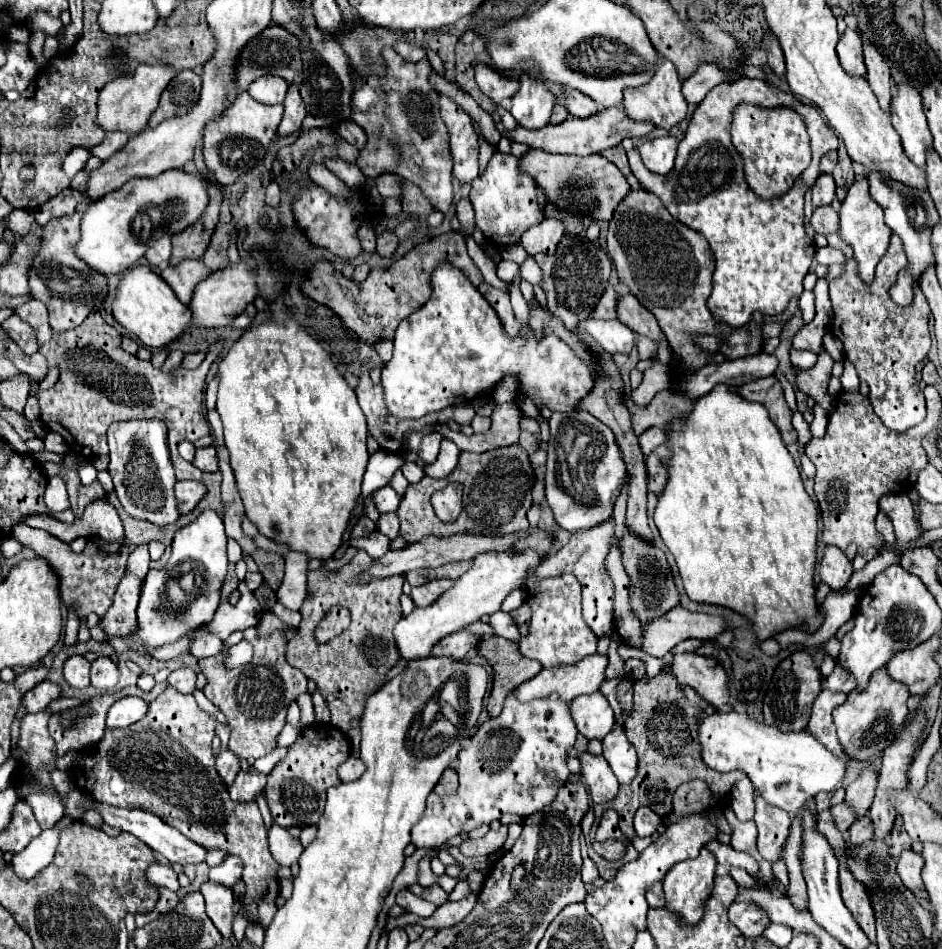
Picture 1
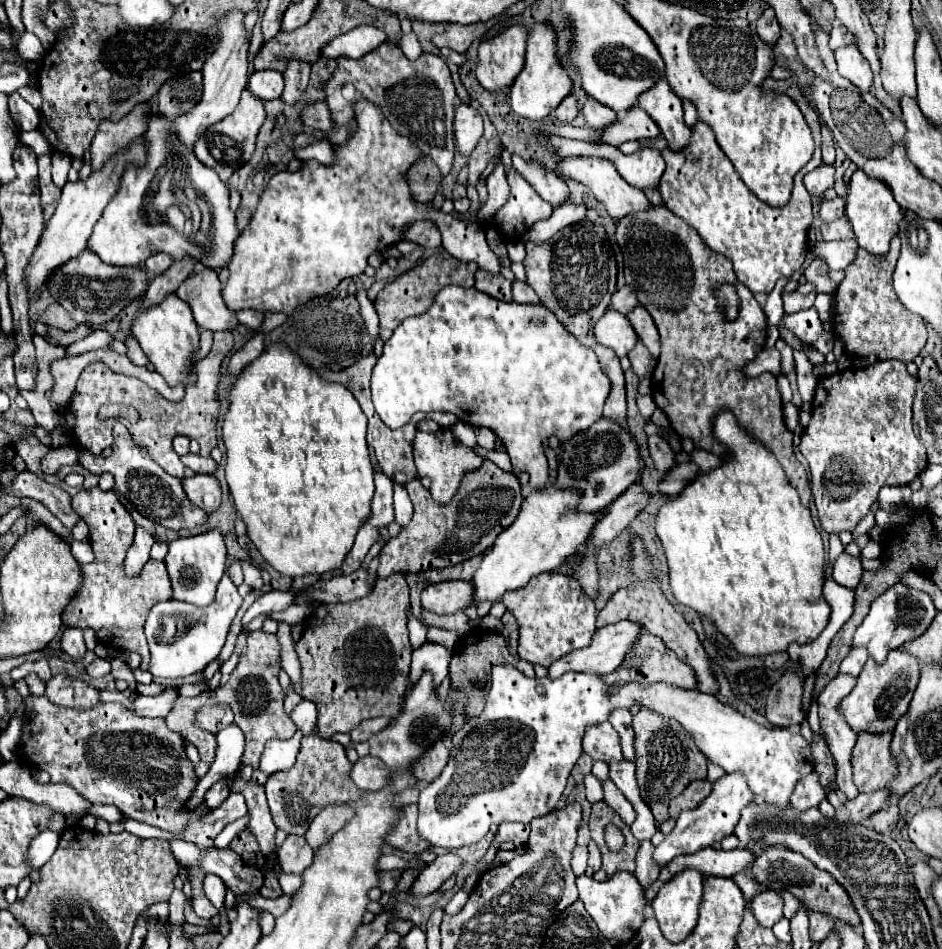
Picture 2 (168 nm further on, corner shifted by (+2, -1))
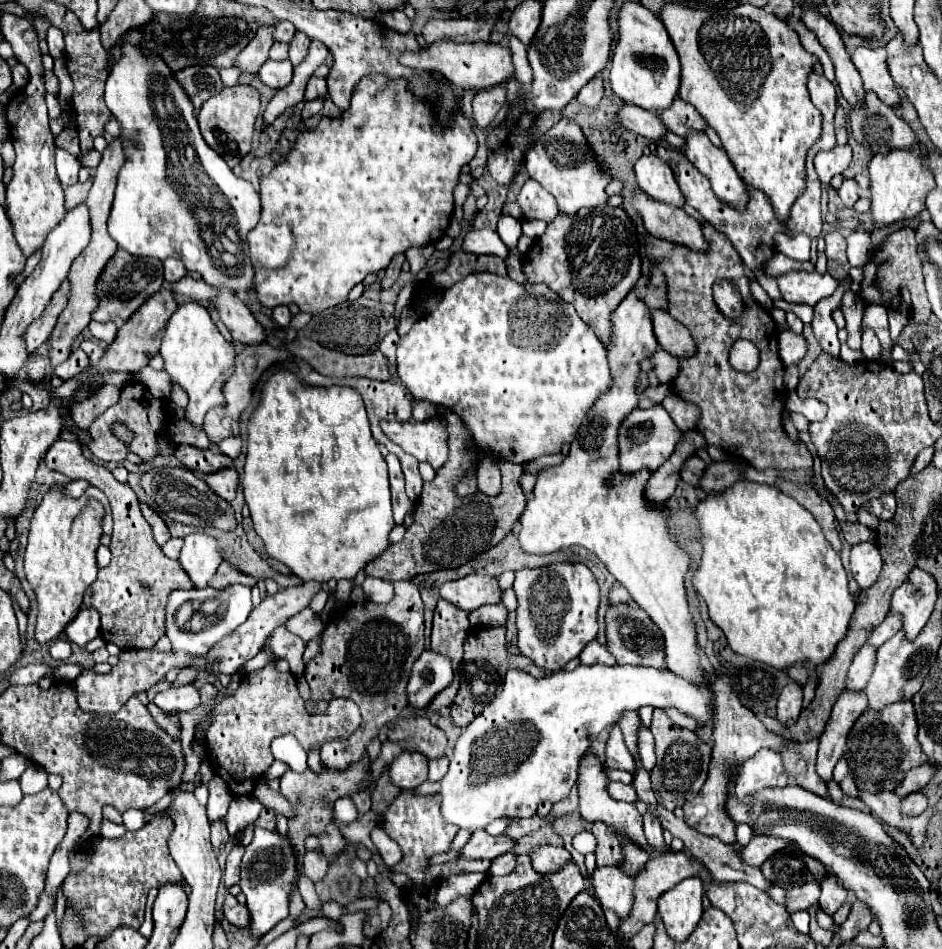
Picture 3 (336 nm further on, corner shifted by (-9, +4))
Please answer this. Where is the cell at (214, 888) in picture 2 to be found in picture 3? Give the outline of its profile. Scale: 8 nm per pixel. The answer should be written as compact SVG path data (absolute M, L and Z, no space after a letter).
M235 846L235 848L231 850L231 854L227 856L227 862L225 862L225 868L223 868L223 880L225 880L225 886L227 886L227 888L231 888L233 884L239 882L241 856L243 856L243 848L241 848L241 846Z

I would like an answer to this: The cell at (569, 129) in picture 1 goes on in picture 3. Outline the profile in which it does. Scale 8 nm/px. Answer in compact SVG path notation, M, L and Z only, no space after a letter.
M675 98L671 108L663 110L659 114L659 120L669 132L679 134L679 136L685 136L685 130L705 130L707 126L701 114L697 114L697 110L693 110L693 106L689 106L681 98Z

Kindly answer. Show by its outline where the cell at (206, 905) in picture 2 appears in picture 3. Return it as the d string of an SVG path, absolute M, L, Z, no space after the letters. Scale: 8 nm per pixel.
M227 894L225 902L223 902L223 918L227 922L231 922L233 926L241 926L241 928L245 928L249 924L249 912L231 894Z

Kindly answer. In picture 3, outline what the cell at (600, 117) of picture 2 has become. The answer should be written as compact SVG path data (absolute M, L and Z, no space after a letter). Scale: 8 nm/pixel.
M623 104L623 106L619 106L615 118L627 130L633 130L635 134L645 136L649 140L659 140L667 134L667 130L657 122L657 112L649 112L639 106Z

